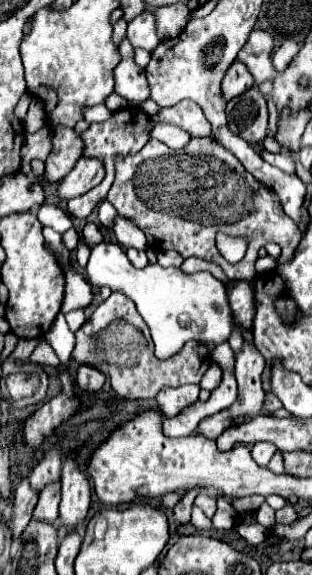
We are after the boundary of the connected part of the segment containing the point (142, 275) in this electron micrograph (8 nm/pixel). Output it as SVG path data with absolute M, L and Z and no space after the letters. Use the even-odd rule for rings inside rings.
M101 242L91 250L87 274L93 286L109 286L111 290L121 290L135 302L139 314L151 330L155 354L159 358L173 356L189 340L221 344L233 332L233 318L227 306L227 290L209 272L185 274L181 268L163 268L159 264L135 268L119 244Z

